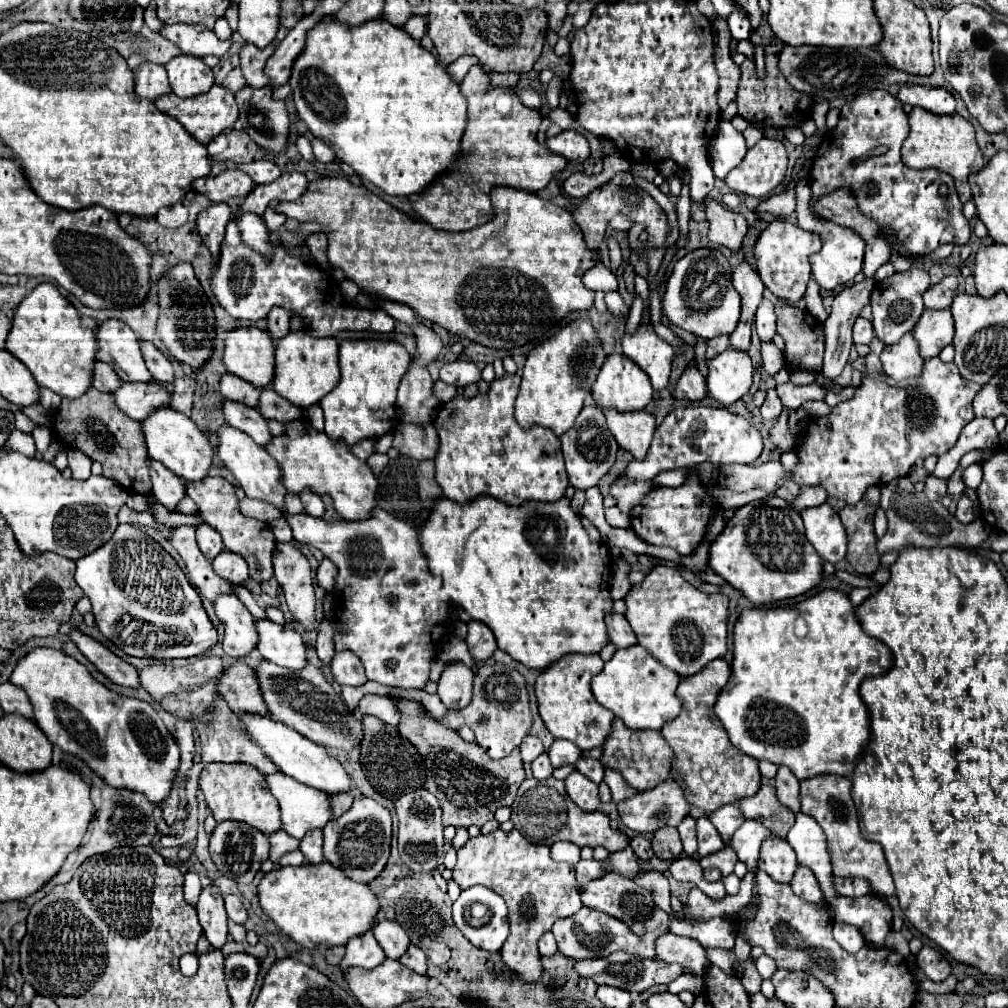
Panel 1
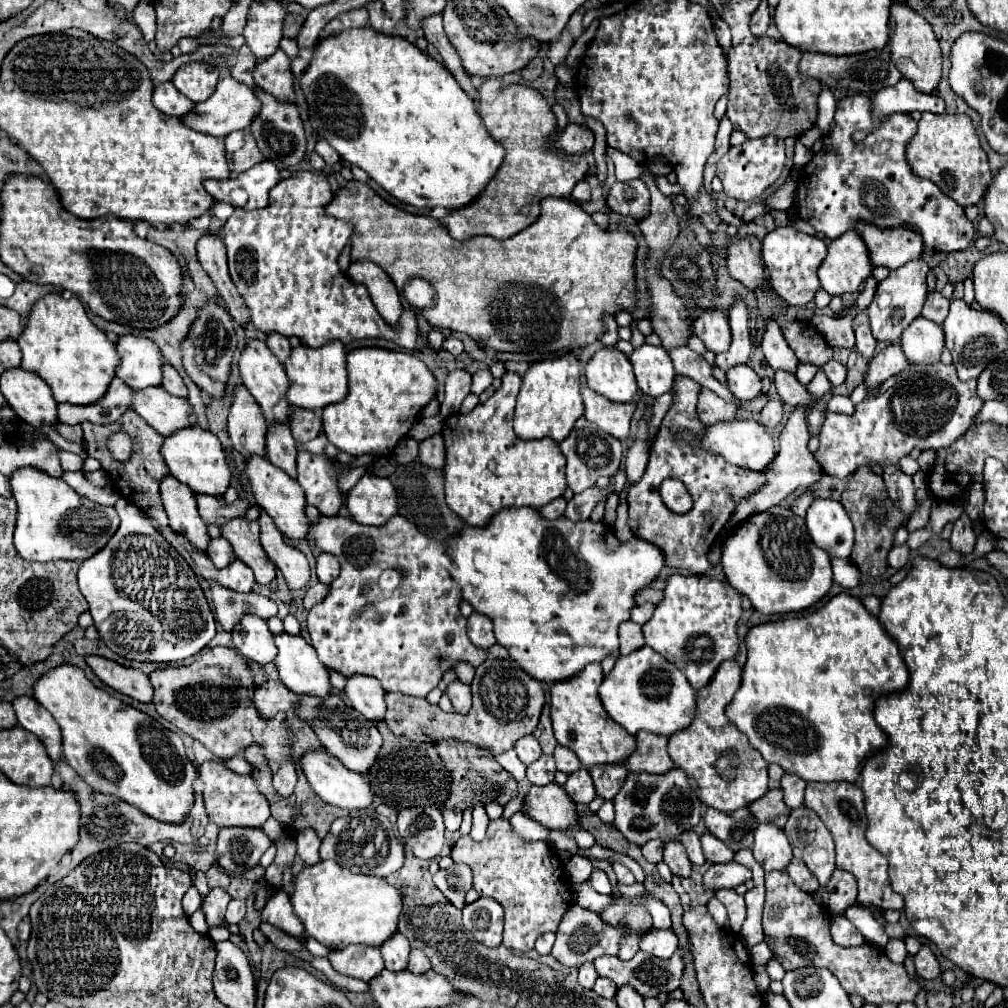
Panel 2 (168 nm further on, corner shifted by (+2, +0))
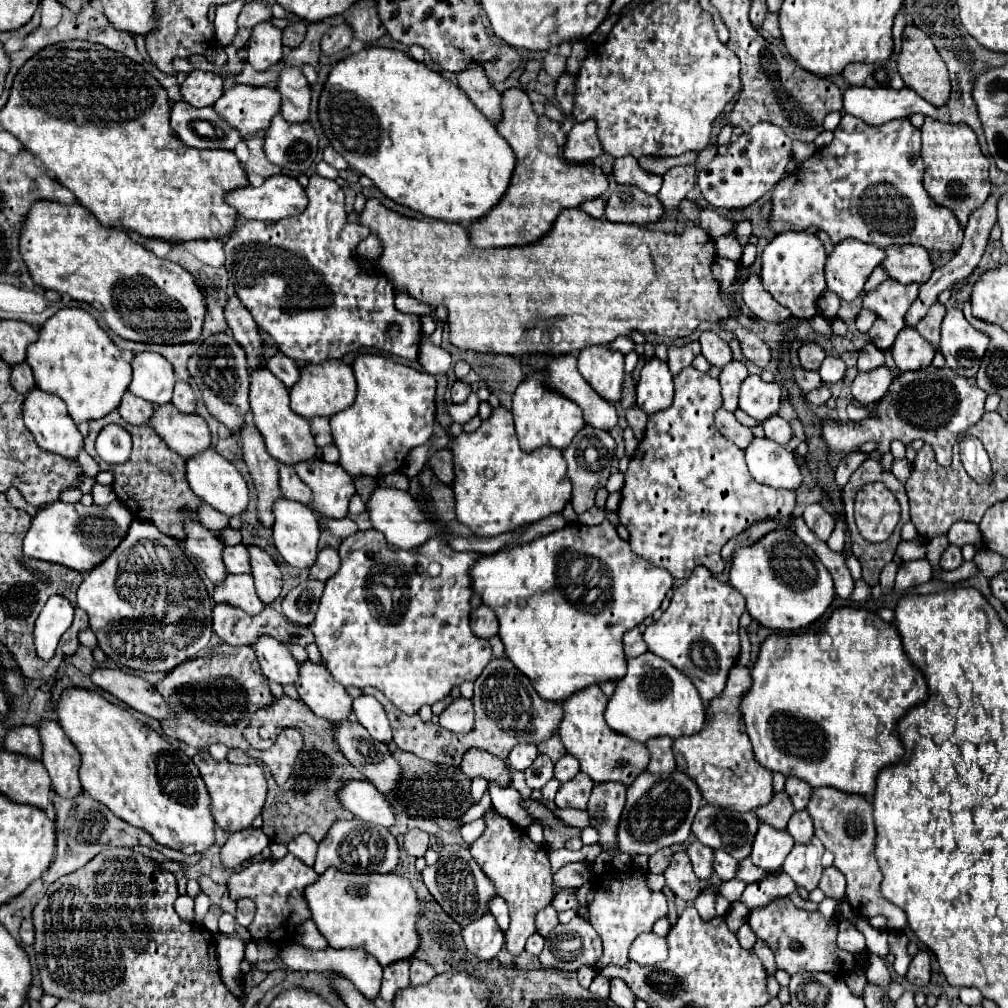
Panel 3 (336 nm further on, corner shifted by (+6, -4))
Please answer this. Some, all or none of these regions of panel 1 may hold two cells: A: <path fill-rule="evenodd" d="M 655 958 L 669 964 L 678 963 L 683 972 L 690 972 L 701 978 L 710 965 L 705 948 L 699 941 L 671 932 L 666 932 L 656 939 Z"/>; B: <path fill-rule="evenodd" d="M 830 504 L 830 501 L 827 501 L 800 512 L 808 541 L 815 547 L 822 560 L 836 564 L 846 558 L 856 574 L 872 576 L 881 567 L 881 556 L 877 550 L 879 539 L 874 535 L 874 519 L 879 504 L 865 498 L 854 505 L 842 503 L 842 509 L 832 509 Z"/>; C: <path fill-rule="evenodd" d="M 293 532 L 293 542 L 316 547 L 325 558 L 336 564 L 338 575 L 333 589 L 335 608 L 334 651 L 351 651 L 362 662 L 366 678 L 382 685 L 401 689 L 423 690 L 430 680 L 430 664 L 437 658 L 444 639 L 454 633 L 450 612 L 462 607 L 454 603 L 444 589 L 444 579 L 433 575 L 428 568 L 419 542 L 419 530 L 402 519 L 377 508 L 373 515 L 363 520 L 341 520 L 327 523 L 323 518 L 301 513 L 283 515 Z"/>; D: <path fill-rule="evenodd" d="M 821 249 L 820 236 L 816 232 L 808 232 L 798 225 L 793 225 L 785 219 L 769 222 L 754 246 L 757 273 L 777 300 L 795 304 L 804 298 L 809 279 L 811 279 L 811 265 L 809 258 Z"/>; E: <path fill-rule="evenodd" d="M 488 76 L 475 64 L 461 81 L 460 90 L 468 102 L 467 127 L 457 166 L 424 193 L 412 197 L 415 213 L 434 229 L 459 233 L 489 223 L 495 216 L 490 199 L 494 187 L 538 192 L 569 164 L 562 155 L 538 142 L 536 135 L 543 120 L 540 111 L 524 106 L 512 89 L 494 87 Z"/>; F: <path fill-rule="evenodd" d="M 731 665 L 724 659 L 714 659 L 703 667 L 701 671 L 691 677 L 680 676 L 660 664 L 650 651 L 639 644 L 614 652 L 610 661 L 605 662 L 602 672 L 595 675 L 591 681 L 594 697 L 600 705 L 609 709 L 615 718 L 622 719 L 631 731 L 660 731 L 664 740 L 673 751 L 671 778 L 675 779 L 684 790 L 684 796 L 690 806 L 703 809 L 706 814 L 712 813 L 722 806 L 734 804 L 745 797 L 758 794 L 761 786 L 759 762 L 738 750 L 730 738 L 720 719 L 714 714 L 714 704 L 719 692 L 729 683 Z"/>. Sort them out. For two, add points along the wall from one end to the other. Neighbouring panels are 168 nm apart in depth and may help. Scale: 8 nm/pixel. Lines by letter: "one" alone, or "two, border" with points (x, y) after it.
A: one
B: two, border (838, 509), (839, 519), (846, 532), (847, 547), (845, 557)
C: one
D: one
E: one
F: two, border (682, 678), (676, 689), (676, 694), (682, 702), (680, 712), (669, 720), (661, 730)

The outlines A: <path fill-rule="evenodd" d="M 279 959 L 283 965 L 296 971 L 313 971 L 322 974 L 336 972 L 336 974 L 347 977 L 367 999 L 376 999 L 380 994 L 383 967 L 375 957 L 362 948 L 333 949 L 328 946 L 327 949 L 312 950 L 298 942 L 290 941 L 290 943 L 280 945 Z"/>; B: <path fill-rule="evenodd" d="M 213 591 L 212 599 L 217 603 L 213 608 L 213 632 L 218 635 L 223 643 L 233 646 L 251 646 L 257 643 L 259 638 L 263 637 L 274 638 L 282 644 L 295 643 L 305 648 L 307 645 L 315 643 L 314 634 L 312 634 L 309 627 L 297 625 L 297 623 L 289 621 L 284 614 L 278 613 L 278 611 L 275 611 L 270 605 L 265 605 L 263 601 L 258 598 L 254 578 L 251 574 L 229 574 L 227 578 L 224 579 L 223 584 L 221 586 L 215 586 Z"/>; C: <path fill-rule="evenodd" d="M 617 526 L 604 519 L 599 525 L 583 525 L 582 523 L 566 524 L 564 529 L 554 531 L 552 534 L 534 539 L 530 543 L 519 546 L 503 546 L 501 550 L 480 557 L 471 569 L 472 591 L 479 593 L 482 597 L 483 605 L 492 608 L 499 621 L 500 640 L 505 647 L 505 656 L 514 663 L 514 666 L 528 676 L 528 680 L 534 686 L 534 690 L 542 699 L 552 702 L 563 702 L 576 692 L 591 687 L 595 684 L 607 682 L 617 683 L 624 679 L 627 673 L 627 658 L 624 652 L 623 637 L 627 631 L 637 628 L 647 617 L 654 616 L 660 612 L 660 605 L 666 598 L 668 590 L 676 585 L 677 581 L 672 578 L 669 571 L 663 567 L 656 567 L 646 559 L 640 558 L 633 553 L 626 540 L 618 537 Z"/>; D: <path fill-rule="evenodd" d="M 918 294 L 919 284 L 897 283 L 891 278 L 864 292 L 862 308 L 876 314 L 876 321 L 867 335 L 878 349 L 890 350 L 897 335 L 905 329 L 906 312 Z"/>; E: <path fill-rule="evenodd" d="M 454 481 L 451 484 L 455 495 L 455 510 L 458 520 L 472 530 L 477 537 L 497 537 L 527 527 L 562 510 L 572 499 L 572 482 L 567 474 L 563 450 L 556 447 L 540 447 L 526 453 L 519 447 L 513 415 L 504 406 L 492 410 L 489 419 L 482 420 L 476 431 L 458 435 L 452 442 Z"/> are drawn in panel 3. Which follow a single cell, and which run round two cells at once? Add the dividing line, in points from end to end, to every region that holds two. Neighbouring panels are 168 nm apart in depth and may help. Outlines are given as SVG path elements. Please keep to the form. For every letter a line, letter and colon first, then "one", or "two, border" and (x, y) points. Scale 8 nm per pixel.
A: one
B: two, border (217, 604), (223, 602), (236, 606), (250, 615), (259, 613), (265, 605)
C: one
D: one
E: one

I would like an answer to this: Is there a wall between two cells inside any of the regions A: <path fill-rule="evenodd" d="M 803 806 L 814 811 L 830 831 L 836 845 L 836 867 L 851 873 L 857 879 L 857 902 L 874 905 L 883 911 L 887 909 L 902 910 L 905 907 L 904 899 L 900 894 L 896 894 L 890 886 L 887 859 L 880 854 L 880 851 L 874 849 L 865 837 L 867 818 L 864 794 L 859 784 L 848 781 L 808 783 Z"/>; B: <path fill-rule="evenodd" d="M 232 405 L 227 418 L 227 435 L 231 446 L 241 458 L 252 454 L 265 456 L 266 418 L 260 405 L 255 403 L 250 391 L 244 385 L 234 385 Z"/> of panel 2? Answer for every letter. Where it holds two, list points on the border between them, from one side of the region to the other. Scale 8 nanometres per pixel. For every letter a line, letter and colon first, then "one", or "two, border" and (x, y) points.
A: one
B: one

